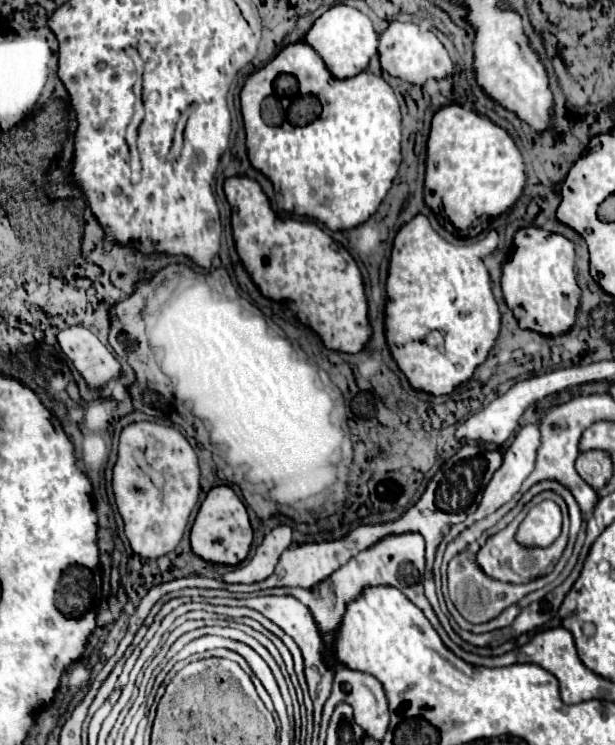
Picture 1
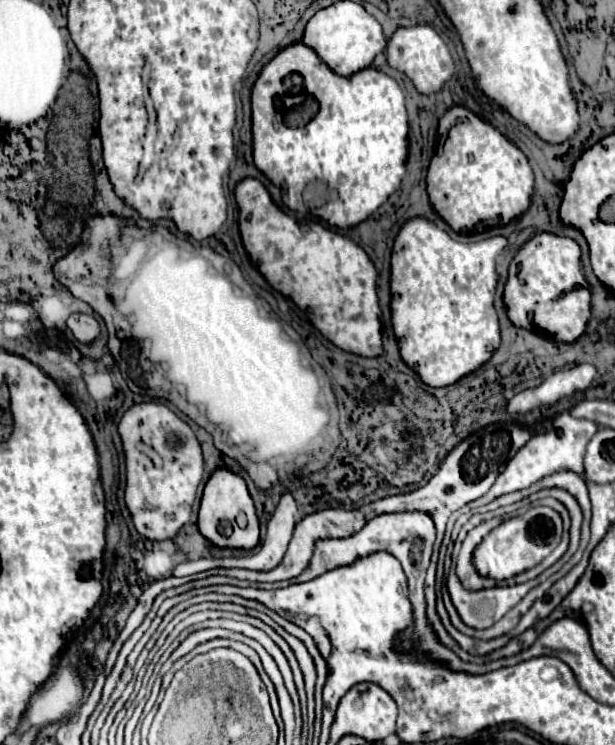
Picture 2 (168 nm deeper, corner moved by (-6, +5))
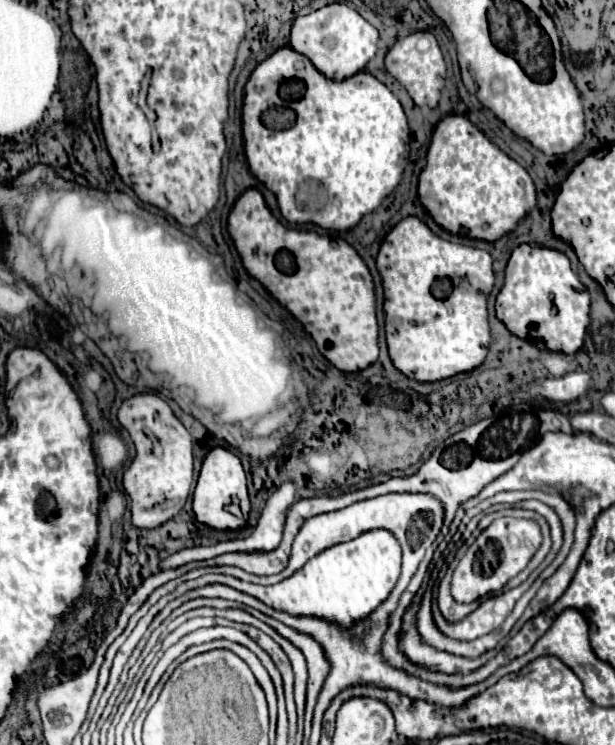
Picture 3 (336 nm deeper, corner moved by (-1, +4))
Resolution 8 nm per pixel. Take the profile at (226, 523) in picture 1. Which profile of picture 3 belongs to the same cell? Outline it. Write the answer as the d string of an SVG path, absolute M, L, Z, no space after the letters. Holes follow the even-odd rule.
M214 447L206 453L194 491L196 519L214 529L238 529L246 525L250 513L250 499L246 491L246 473L240 459L226 447Z

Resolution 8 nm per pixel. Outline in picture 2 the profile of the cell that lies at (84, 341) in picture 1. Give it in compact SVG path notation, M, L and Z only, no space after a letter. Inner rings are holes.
M87 314L69 316L67 326L69 326L69 330L73 332L73 336L79 344L93 344L101 334L97 320L93 316L87 316Z

